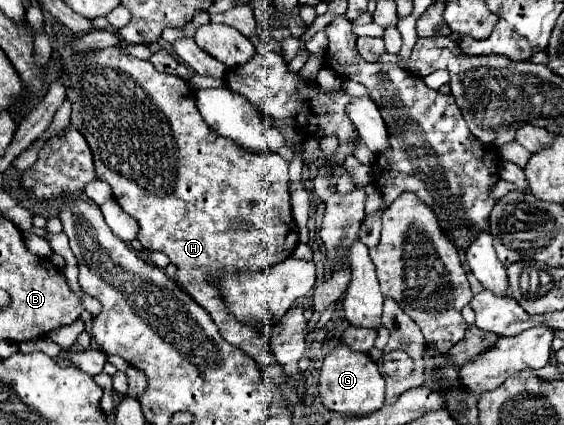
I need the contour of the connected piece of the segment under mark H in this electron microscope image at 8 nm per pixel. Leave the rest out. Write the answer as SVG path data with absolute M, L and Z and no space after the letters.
M53 24L53 34L57 38L57 52L61 54L57 74L61 76L73 106L71 124L85 136L93 152L97 178L113 188L119 206L139 222L141 230L137 240L141 246L169 256L177 266L177 282L211 314L221 336L229 344L253 358L271 352L271 332L263 332L269 326L269 320L261 320L261 324L253 326L231 316L215 282L223 274L261 272L283 262L295 250L299 228L289 206L289 162L277 152L245 152L245 148L237 148L233 140L217 136L201 118L195 104L195 92L191 92L183 78L161 74L149 60L139 60L119 46L113 50L77 52L75 56L63 28Z

